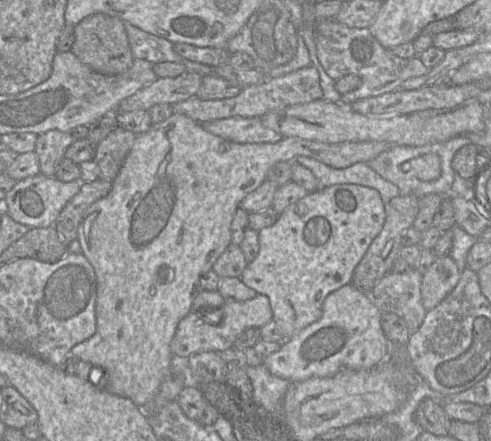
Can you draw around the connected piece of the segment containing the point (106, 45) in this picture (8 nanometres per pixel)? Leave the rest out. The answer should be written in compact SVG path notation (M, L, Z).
M104 13L93 14L74 26L74 36L71 52L83 64L98 73L121 74L134 62L124 23L117 17Z

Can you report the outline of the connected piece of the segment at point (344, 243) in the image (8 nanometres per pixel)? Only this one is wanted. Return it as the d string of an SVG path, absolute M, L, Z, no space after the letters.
M339 184L308 193L284 210L270 227L258 232L259 253L240 279L257 294L268 297L273 320L285 339L296 336L322 316L323 303L332 292L352 282L355 268L383 229L385 204L378 191L354 184Z

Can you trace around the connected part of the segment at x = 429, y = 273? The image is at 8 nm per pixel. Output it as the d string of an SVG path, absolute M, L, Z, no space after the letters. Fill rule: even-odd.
M450 255L437 257L422 275L421 300L428 312L438 306L456 287L461 270Z

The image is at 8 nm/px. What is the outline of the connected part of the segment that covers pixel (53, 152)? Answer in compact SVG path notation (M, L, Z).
M49 130L39 134L34 151L39 160L40 174L55 177L64 153L72 143L69 132Z

